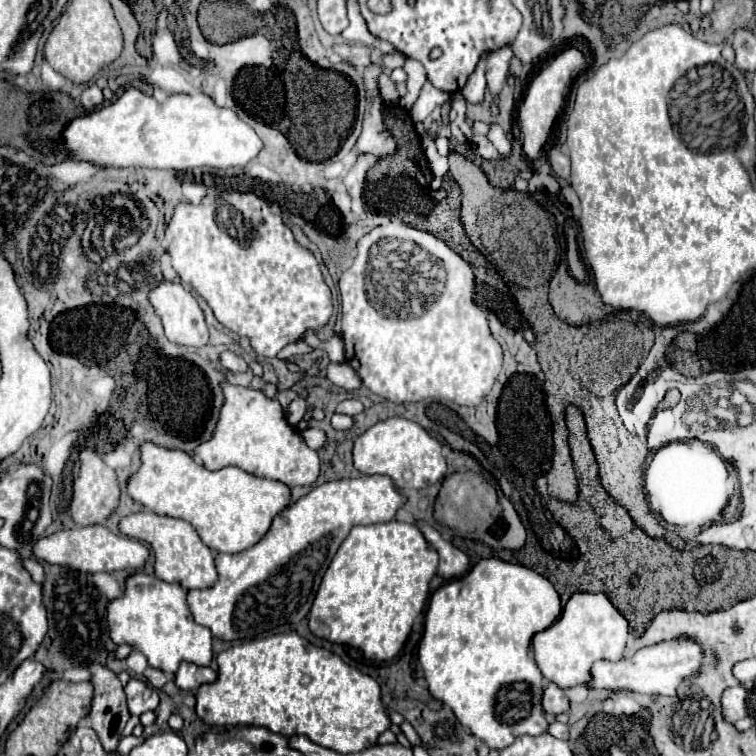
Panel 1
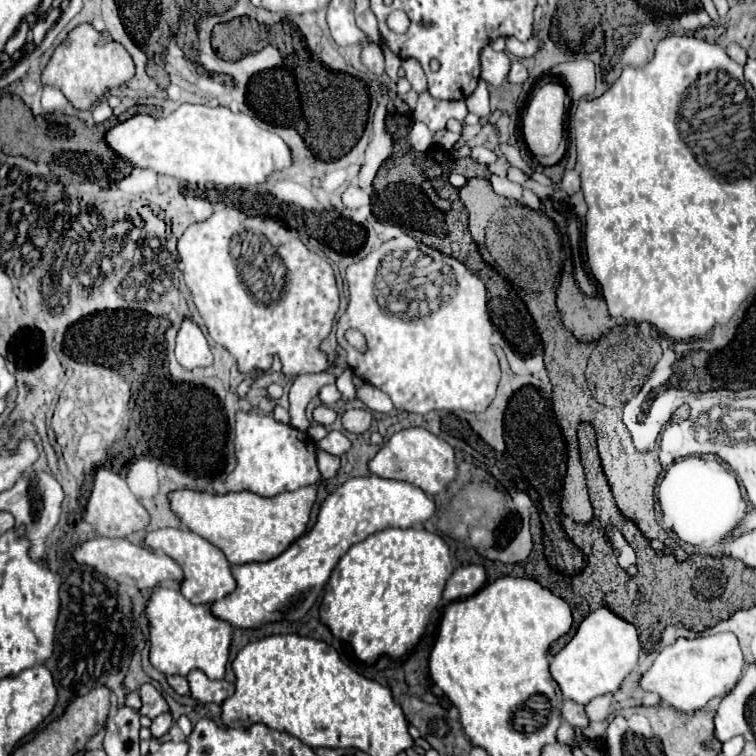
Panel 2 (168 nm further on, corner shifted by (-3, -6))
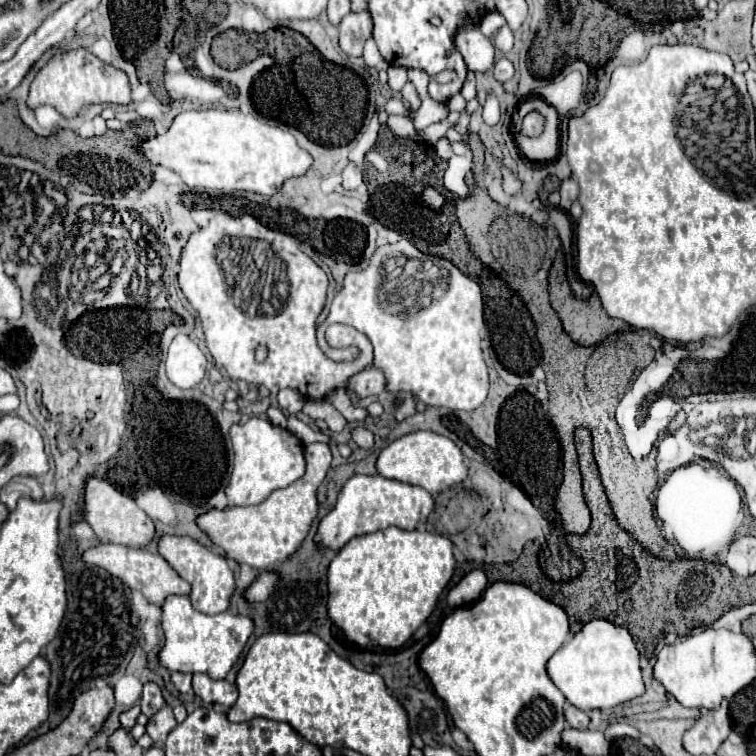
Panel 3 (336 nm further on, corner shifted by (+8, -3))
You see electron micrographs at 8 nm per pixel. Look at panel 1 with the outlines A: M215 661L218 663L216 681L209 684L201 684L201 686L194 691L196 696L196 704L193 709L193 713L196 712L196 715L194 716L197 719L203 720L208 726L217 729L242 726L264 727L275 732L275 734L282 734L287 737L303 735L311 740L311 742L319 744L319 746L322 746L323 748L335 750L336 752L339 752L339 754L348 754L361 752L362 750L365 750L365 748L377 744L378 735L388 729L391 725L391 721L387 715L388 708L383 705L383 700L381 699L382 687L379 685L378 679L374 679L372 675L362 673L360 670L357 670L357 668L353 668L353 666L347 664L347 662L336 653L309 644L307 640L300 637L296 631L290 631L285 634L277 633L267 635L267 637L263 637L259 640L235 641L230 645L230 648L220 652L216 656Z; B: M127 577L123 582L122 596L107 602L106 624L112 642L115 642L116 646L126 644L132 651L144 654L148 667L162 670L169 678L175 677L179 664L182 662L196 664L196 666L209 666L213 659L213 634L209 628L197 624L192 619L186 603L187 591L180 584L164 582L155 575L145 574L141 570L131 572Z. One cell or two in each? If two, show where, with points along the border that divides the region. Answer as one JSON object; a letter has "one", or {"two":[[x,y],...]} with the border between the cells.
{"A":"one","B":"one"}

